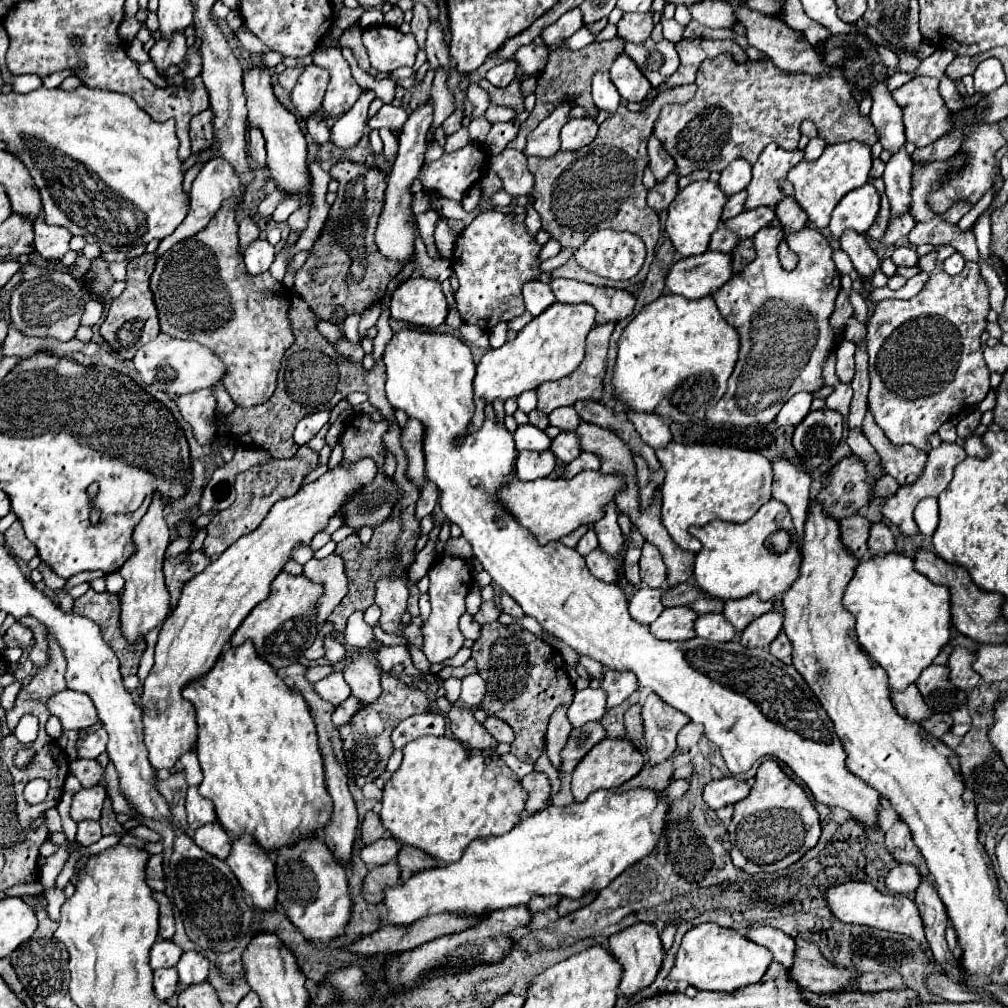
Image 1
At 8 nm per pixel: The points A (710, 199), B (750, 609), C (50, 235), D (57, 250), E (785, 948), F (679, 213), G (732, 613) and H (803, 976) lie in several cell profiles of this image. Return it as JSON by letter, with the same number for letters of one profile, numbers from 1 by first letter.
{"A":1,"B":2,"C":3,"D":3,"E":4,"F":1,"G":2,"H":5}

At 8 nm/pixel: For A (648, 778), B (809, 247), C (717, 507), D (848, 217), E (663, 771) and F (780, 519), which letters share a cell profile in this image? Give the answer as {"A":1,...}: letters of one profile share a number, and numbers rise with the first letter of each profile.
{"A":1,"B":2,"C":3,"D":4,"E":1,"F":5}

